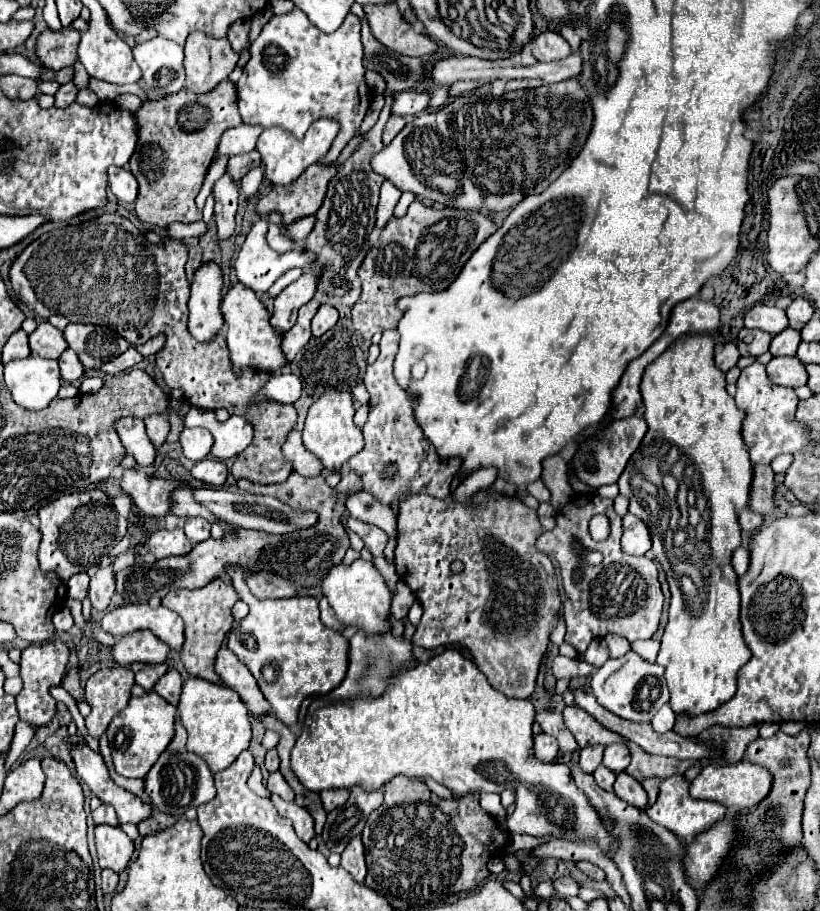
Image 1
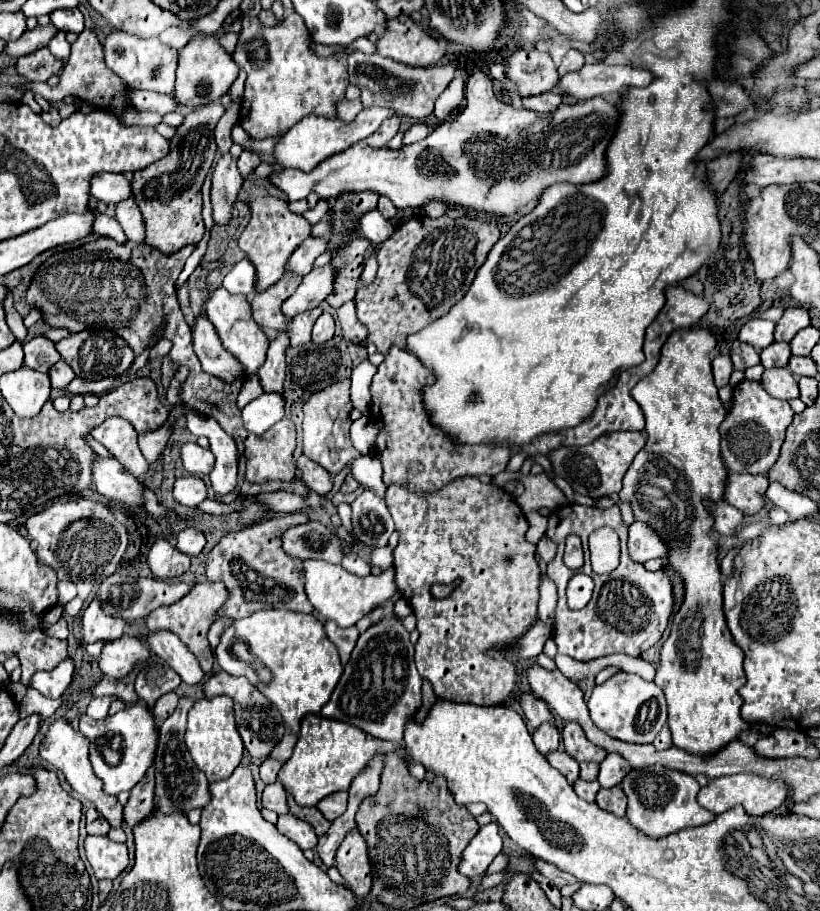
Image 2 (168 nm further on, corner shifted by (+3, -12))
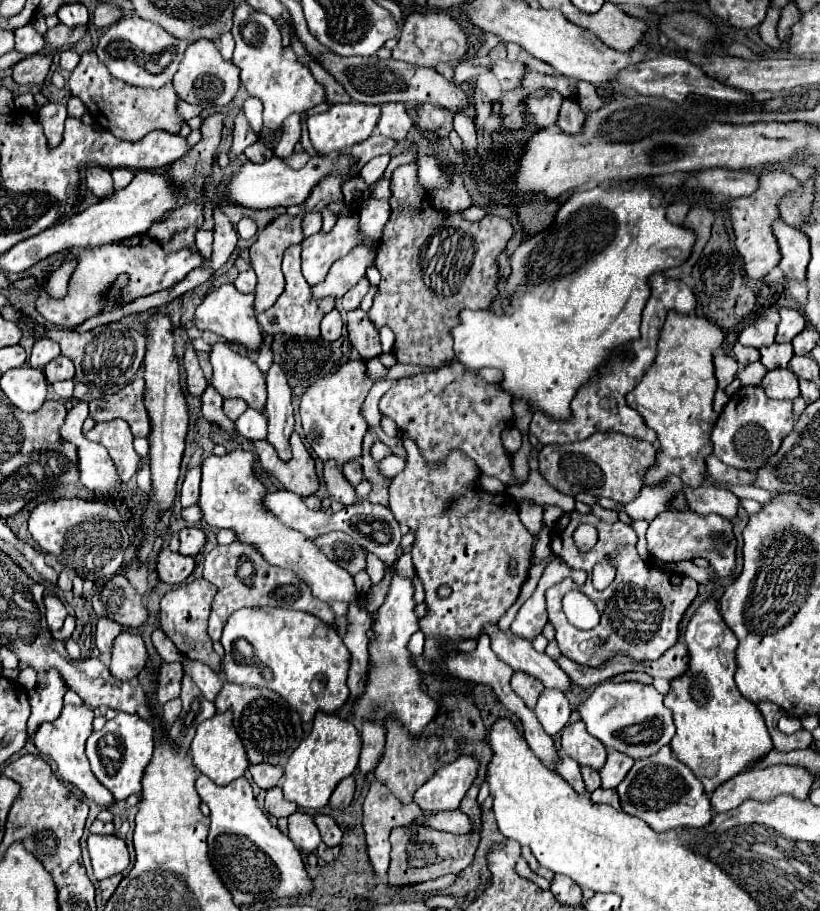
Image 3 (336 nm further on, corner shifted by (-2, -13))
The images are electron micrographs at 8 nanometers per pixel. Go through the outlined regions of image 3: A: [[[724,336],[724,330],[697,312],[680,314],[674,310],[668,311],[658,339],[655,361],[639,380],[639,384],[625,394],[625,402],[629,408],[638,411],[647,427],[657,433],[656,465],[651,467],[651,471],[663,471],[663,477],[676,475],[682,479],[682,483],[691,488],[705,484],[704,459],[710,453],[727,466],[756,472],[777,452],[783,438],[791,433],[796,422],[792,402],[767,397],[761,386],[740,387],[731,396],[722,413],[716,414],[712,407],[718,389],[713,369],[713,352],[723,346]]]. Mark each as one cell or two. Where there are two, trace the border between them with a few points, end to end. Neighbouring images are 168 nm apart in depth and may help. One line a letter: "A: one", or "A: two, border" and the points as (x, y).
A: two, border (718, 415), (709, 435), (712, 452)

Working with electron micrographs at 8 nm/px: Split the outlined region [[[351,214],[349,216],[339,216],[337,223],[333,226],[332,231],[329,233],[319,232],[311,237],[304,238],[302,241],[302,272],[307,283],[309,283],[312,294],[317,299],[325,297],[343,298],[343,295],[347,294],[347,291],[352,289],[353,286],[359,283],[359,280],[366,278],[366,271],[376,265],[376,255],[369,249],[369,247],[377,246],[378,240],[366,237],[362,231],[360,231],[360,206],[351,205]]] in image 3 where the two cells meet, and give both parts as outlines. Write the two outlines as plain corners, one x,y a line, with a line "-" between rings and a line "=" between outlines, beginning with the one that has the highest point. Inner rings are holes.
351,205
351,214
349,216
339,216
337,223
333,226
332,231
329,233
319,232
311,237
304,238
302,241
302,272
307,283
310,287
318,286
318,283
325,281
328,271
333,265
333,262
337,261
340,257
343,257
354,249
358,245
367,247
373,247
378,245
378,240
366,237
362,231
360,231
360,206
=
358,245
347,255
333,262
325,281
311,288
317,299
325,297
343,298
347,291
366,278
366,271
376,265
376,255
367,246

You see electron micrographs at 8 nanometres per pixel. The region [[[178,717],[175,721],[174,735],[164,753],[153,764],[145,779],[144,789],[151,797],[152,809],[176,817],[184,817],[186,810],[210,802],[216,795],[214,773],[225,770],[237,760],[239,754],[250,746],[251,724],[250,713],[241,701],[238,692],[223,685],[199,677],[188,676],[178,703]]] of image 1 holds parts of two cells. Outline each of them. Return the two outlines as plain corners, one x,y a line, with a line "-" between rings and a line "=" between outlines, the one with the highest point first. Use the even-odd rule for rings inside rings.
188,676
178,703
178,717
187,730
186,748
201,756
213,773
225,770
237,760
239,754
250,746
250,713
238,692
223,685
199,677
=
177,717
172,741
153,764
144,782
144,789
151,797
152,809
176,817
184,817
188,808
210,802
217,792
213,771
201,756
186,748
187,737
187,730

